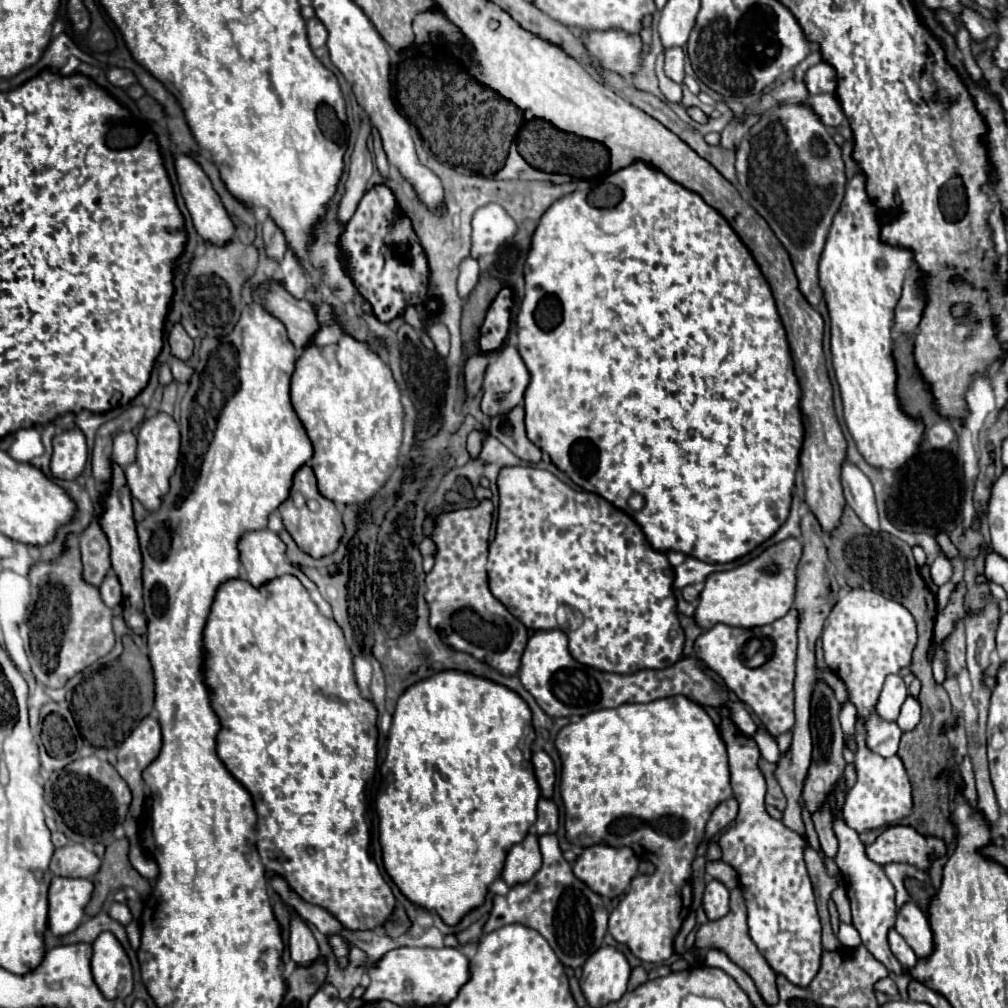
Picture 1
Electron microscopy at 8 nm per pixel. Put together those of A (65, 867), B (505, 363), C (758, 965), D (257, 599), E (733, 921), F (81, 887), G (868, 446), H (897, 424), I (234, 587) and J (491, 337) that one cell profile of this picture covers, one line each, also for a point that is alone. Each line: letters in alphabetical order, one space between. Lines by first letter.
A
B
C E
D I
F
G H
J

